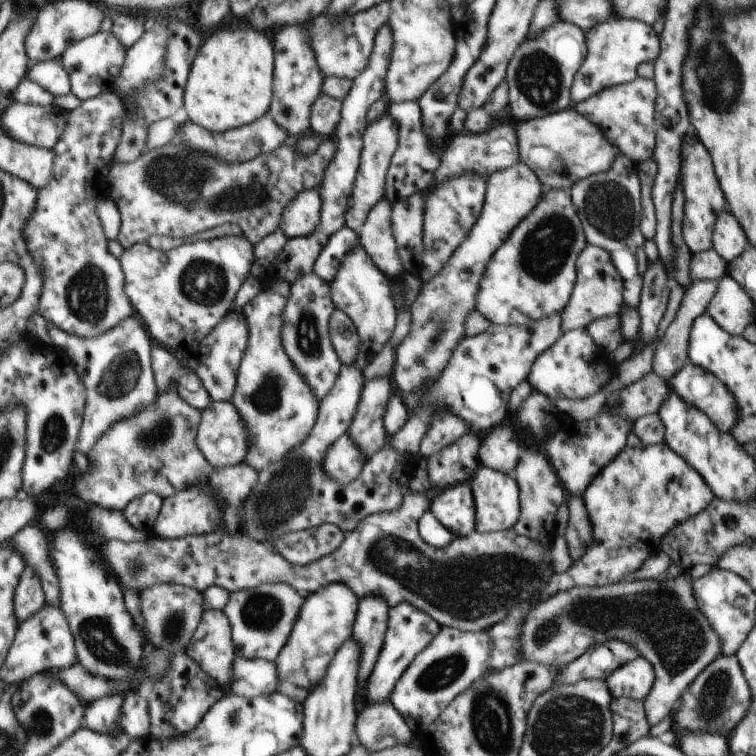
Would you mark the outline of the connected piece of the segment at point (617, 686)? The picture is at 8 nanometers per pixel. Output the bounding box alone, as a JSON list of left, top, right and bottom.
[605,656,655,702]

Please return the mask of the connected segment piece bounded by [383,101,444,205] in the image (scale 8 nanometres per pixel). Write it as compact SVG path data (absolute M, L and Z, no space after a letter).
M416 101L392 103L390 116L398 124L399 142L387 171L383 198L391 200L391 204L394 205L414 195L417 191L426 191L431 186L430 182L434 180L434 172L440 167L444 147L431 149L433 144L424 131L421 111Z

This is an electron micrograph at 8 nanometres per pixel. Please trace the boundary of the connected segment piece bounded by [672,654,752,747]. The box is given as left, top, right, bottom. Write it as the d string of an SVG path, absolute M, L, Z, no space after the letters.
M719 655L709 666L696 676L696 679L683 692L679 703L674 710L672 730L676 736L674 746L678 747L680 735L688 731L701 733L720 733L729 737L738 722L747 714L751 702L751 691L740 669L736 656Z

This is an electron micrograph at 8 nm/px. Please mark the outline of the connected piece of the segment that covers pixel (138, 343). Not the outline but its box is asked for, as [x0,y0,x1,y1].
[47,315,156,456]

